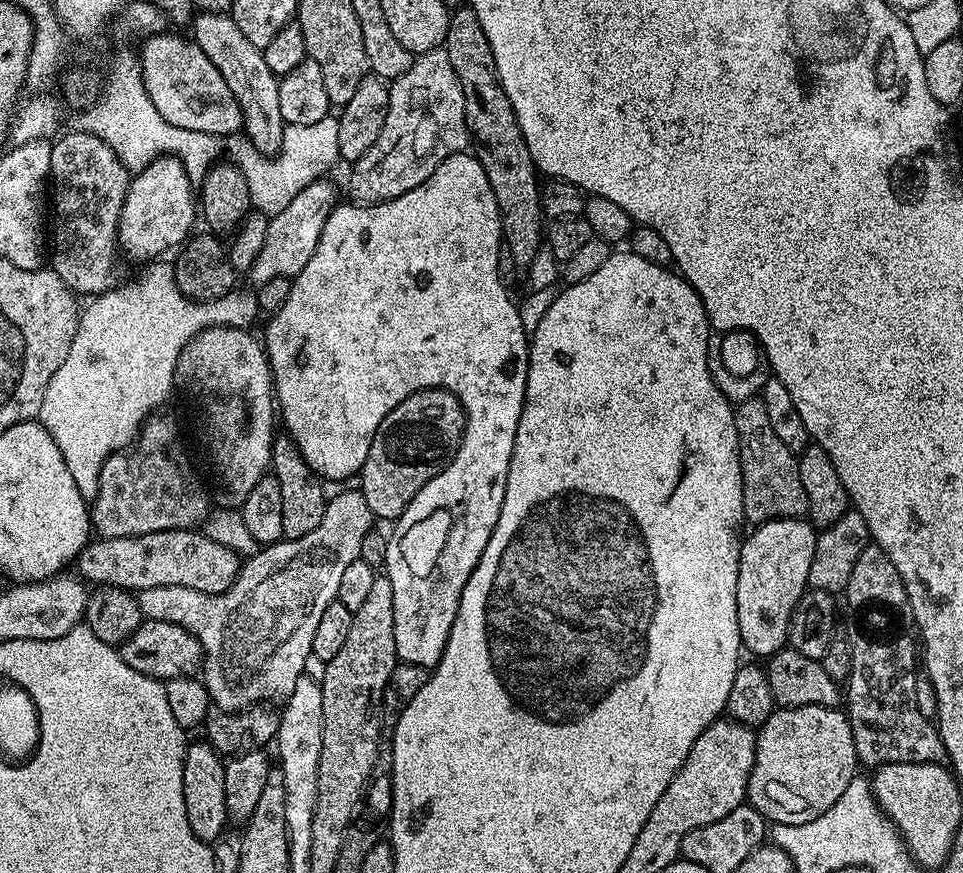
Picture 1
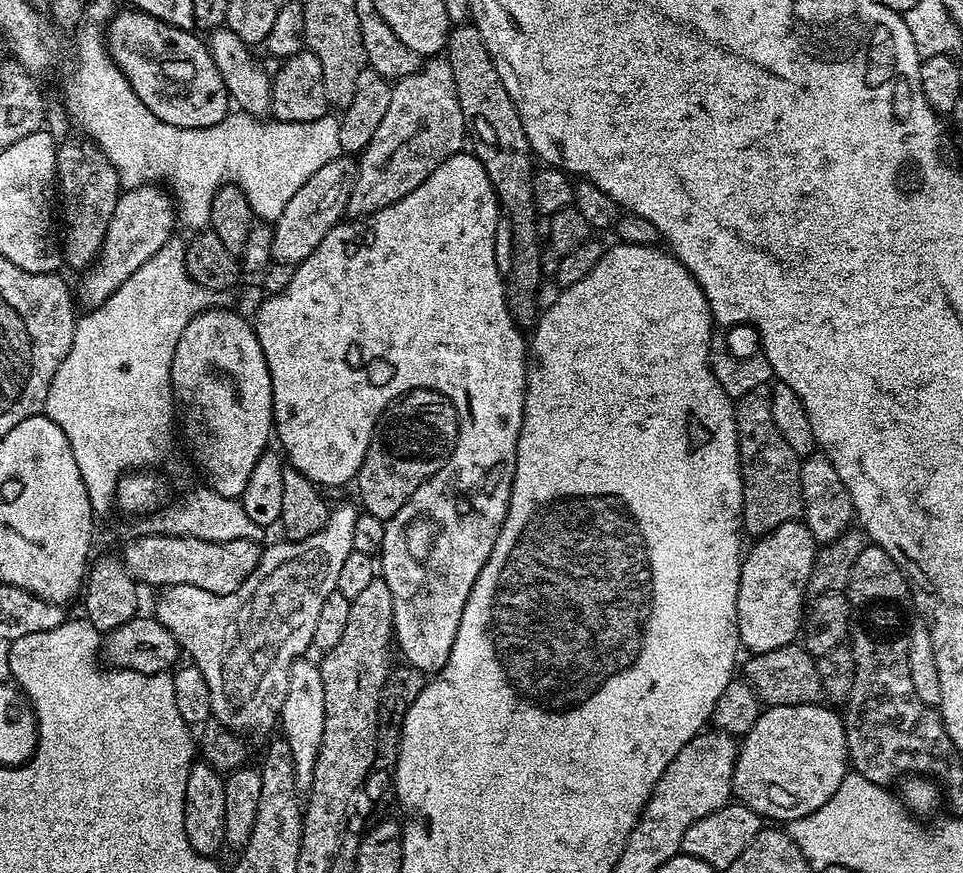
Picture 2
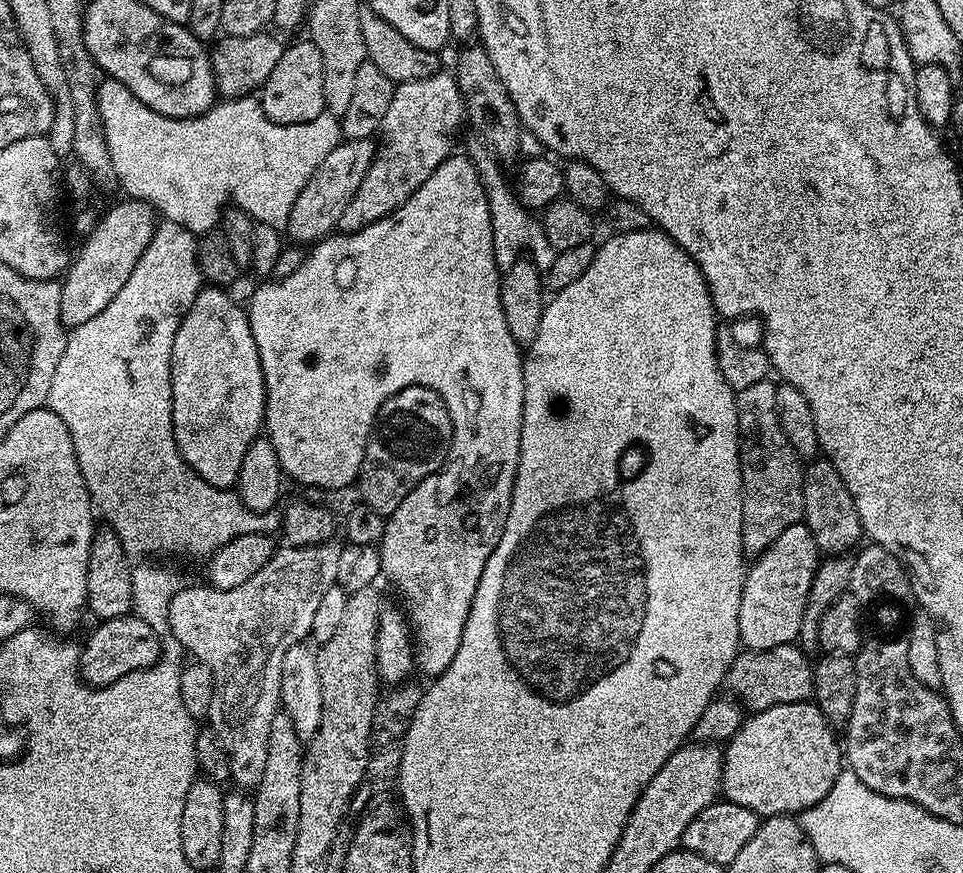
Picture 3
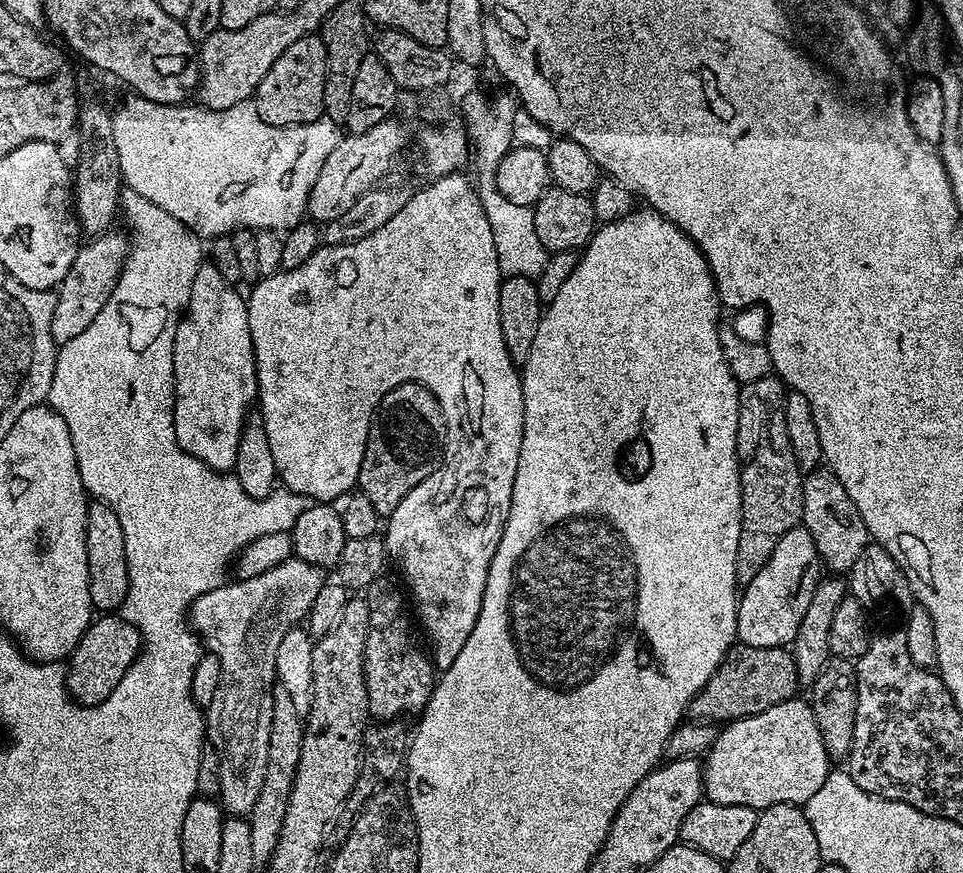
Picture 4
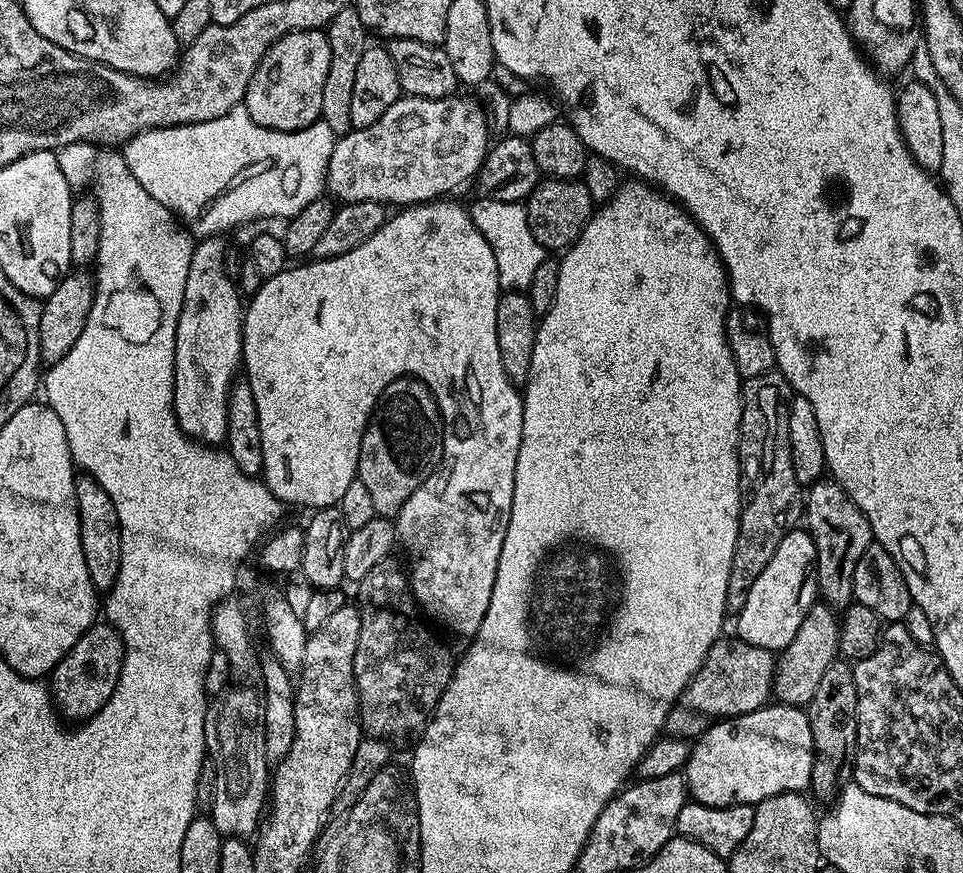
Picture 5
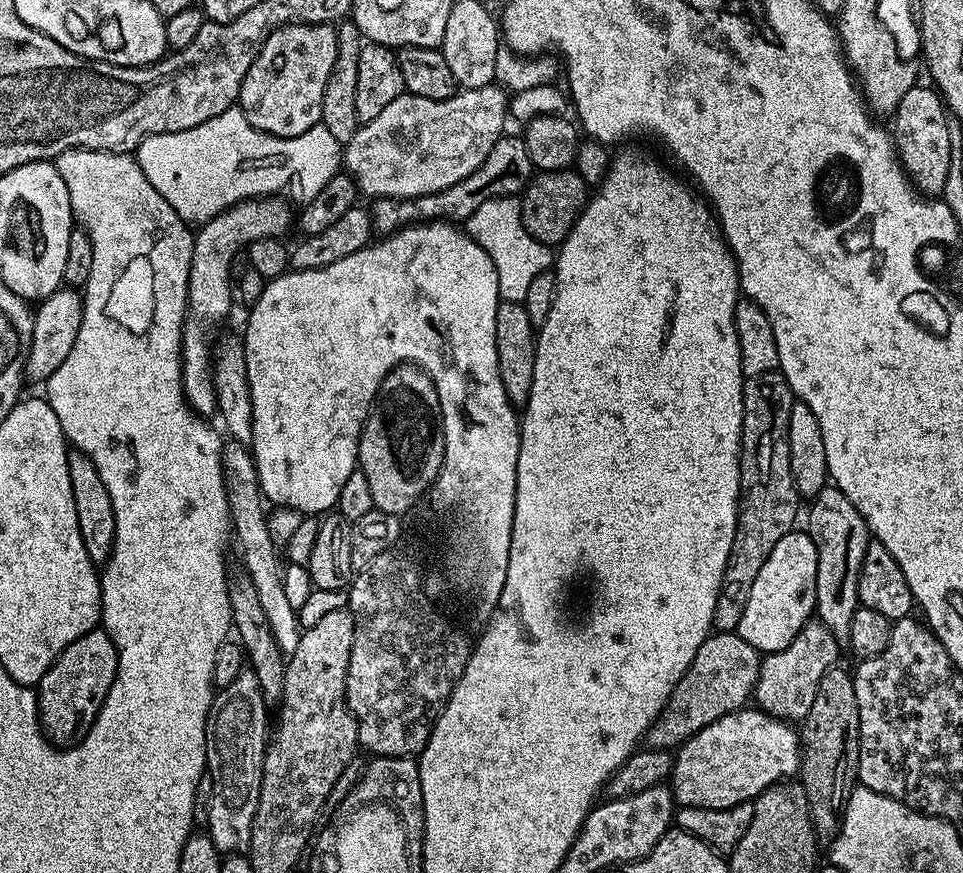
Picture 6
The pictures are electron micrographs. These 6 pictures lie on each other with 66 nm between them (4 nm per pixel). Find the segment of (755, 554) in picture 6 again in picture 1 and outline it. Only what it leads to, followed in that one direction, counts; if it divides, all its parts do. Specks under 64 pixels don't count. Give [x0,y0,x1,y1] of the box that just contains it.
[734,398,808,525]

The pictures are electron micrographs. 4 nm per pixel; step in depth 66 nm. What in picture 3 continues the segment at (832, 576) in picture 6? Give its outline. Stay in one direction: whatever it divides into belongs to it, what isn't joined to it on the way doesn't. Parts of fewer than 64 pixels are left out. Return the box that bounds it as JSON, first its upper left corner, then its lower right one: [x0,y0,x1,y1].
[803,458,864,553]

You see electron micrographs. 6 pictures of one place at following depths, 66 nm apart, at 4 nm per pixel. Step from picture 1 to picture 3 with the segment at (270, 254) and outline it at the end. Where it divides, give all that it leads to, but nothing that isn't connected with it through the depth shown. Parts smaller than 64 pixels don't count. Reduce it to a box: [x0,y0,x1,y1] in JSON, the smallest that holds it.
[286,140,377,246]

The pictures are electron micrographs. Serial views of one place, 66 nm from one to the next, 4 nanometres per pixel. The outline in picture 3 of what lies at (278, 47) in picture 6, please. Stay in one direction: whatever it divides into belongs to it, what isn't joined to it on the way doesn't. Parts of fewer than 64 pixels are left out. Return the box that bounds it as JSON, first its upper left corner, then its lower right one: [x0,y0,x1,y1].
[258,38,326,124]

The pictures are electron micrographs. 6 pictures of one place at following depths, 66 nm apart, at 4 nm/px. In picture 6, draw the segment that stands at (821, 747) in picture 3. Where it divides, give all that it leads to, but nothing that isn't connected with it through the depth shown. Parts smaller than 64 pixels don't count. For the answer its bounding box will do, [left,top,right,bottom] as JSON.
[670,706,801,808]

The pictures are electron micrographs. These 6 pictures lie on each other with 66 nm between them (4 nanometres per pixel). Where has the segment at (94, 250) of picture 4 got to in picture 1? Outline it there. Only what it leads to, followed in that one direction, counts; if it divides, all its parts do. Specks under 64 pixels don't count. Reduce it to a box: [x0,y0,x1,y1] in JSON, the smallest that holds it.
[116,156,198,261]

